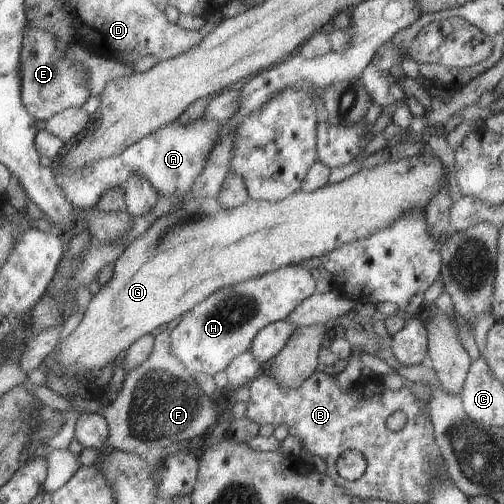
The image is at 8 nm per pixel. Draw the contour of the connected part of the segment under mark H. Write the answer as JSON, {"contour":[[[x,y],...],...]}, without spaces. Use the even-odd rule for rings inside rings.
{"contour":[[[300,264],[284,266],[263,276],[219,288],[181,315],[178,324],[170,331],[171,354],[183,364],[189,376],[213,376],[224,370],[237,354],[248,350],[260,328],[284,320],[299,302],[314,292],[311,273]]]}

